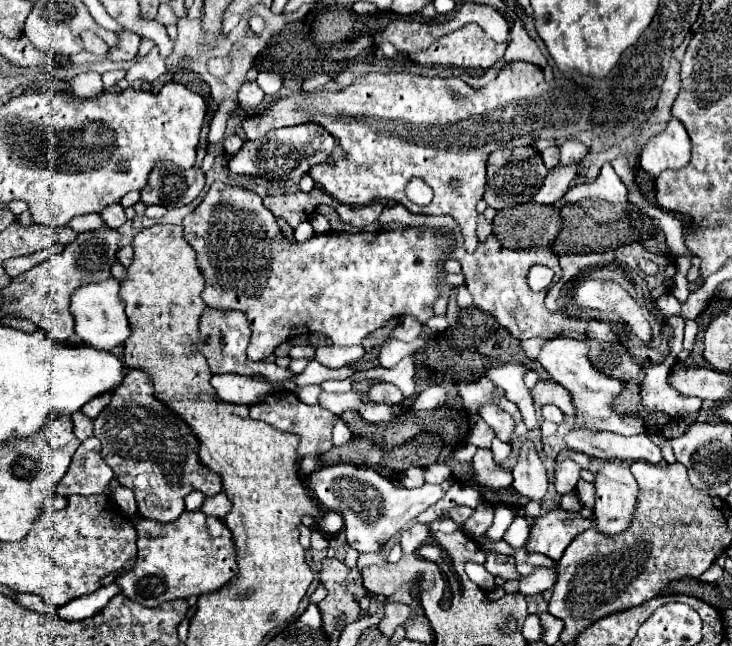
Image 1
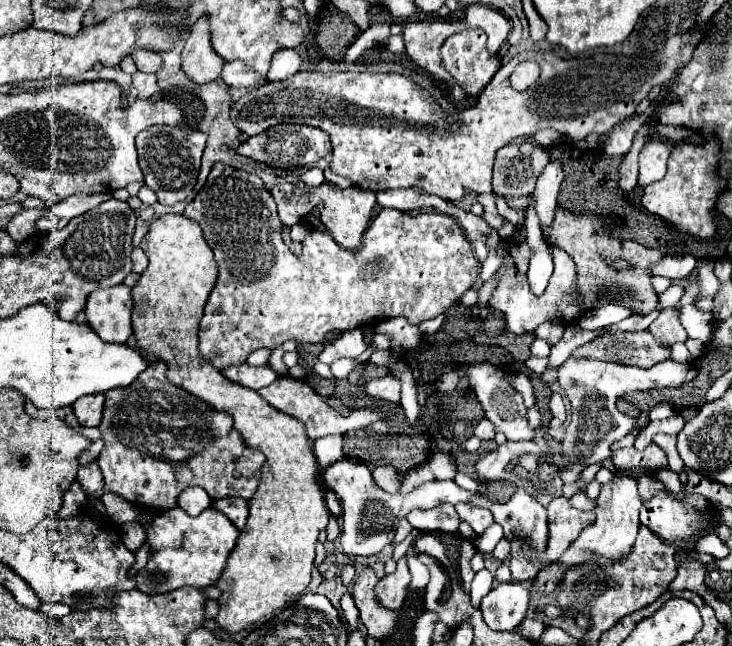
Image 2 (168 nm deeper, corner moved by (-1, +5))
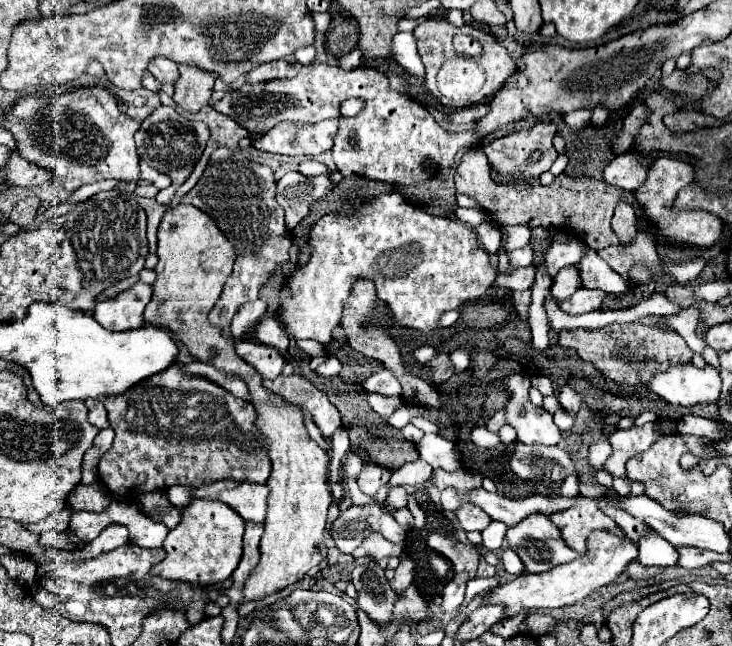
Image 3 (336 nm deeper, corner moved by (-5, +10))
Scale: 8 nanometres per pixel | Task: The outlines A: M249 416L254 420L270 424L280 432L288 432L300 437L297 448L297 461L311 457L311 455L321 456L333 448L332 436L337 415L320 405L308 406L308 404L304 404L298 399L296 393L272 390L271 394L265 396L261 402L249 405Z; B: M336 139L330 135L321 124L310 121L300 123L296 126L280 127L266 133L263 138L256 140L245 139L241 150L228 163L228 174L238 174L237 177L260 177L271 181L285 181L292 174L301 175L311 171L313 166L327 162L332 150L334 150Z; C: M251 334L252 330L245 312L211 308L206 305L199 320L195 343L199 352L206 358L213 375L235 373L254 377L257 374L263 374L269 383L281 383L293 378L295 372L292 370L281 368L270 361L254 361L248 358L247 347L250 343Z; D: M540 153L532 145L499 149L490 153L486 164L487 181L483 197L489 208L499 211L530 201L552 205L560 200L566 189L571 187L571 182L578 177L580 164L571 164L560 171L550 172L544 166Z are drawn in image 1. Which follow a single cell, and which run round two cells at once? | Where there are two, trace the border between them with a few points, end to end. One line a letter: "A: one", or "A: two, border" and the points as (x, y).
A: one
B: one
C: one
D: two, border (549, 171), (539, 190), (533, 196), (534, 200)

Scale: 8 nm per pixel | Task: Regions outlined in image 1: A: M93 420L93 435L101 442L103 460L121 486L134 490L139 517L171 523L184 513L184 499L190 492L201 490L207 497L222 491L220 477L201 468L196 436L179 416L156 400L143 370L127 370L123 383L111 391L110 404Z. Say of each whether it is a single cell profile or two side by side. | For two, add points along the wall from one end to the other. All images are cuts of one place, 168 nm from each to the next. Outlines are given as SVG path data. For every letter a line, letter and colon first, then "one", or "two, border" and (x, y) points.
A: one

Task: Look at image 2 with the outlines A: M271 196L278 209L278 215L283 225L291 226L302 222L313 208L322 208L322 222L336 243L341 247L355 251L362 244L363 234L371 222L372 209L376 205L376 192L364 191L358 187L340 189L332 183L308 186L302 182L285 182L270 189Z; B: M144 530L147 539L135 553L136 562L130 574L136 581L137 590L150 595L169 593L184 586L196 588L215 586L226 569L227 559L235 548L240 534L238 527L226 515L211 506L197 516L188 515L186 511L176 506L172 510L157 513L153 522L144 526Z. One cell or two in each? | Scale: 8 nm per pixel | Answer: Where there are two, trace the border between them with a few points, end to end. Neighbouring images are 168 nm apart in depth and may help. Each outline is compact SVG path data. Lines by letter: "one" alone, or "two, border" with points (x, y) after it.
A: one
B: two, border (146, 539), (150, 547), (148, 560), (145, 566), (133, 575)

